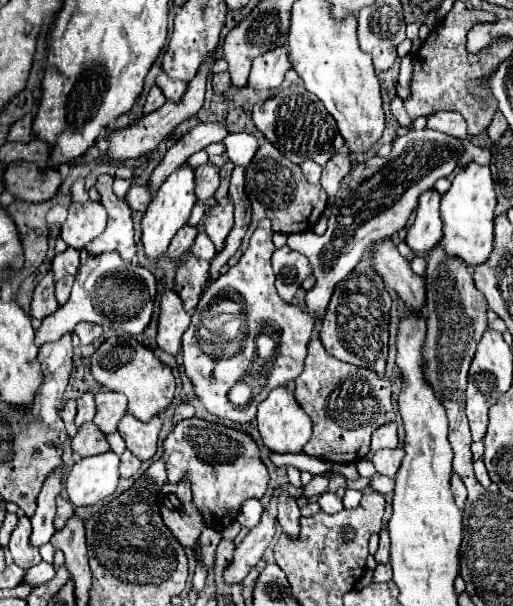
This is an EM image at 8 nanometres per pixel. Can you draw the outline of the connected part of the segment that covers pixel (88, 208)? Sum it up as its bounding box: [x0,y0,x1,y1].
[61,200,107,250]

